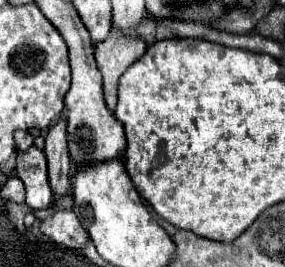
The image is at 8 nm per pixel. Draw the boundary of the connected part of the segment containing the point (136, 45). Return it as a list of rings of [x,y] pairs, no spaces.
[[[115,30],[103,42],[95,44],[95,60],[103,74],[103,94],[109,110],[115,110],[117,104],[119,76],[137,62],[145,50],[147,46],[139,36],[119,34]]]

